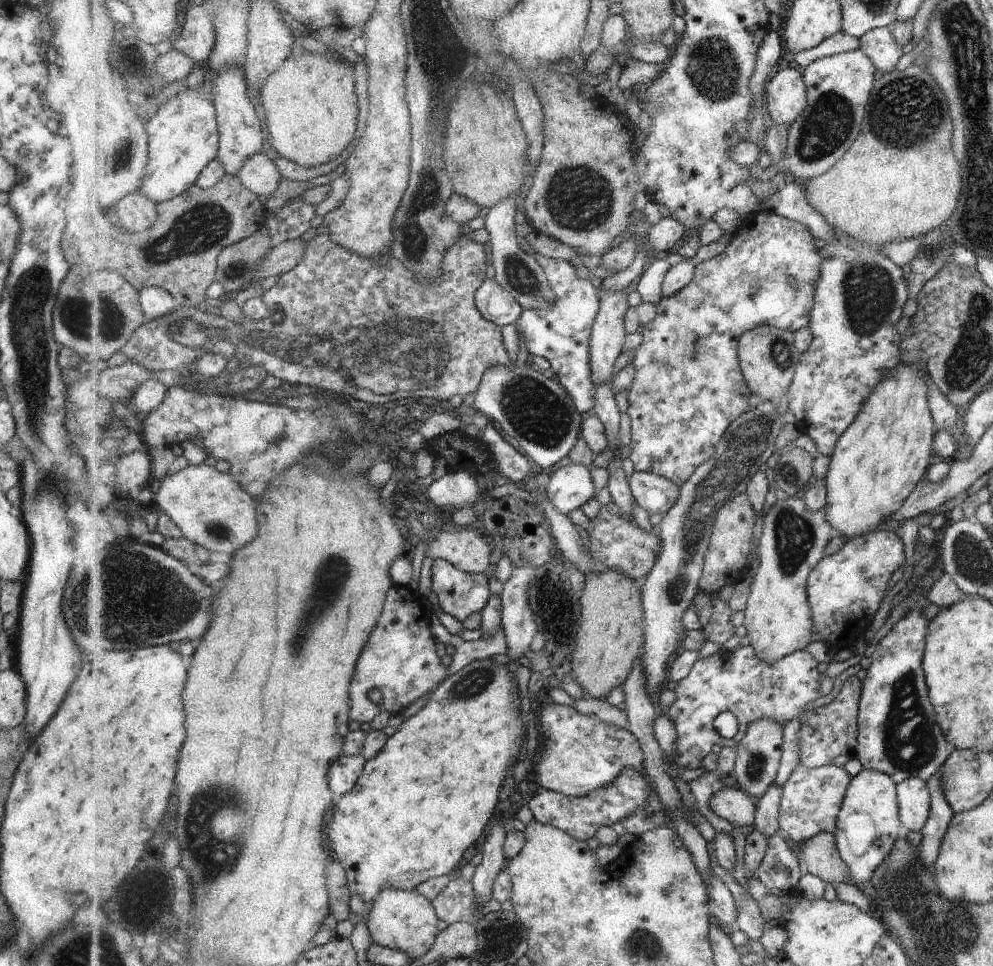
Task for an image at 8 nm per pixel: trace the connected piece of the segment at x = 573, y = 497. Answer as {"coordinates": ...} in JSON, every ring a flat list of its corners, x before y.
{"coordinates":[[575,463,567,465,549,473,549,477,547,494,555,508,558,508,563,514,581,509,598,492,595,490,589,468,583,465]]}

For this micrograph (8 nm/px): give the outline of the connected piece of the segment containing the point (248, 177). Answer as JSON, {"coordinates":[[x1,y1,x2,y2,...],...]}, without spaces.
{"coordinates":[[265,152,250,157,243,165,238,177,249,190,259,196,265,195,267,198,279,188,279,182,282,179,273,156]]}

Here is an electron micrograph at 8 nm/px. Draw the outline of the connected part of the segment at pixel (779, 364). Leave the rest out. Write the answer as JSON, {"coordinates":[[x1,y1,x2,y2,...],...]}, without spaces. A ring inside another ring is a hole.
{"coordinates":[[770,324,759,325,742,334,738,352,745,380,760,402,777,403,787,397,802,355,796,347,795,333]]}

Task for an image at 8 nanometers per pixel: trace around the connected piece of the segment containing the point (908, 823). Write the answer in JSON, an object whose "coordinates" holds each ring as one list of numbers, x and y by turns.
{"coordinates":[[909,777,897,783,897,804,900,807,901,824,909,832,919,832,931,810,931,794,926,782,920,777]]}

